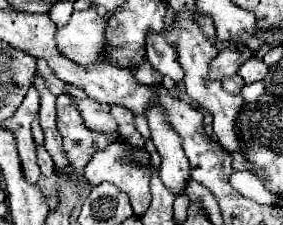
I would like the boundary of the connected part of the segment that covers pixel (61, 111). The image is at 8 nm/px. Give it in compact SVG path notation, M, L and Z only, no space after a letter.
M73 96L57 98L57 130L63 136L63 148L67 160L75 172L83 170L83 166L91 160L93 152L99 152L111 142L115 142L113 136L105 132L85 128L81 114L73 104Z

